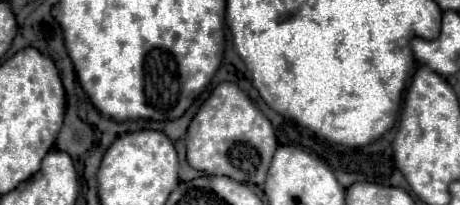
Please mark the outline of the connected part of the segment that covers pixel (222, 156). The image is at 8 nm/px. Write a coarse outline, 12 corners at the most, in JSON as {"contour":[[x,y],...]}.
{"contour":[[219,83],[187,129],[187,163],[263,185],[269,119]]}

